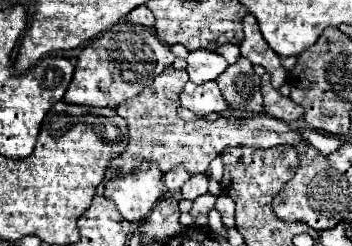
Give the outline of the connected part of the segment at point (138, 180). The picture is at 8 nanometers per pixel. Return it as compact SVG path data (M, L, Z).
M144 162L138 170L126 174L126 178L108 180L104 196L118 206L118 212L128 222L138 224L152 212L166 192L162 170L158 170L158 166L150 166L150 162Z

